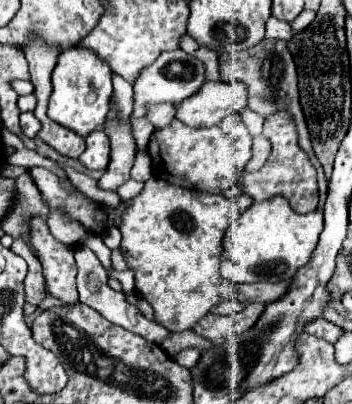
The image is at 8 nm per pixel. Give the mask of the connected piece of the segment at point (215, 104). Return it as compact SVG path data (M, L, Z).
M204 82L188 100L174 104L174 118L186 126L214 126L232 112L246 108L246 84L242 82Z

